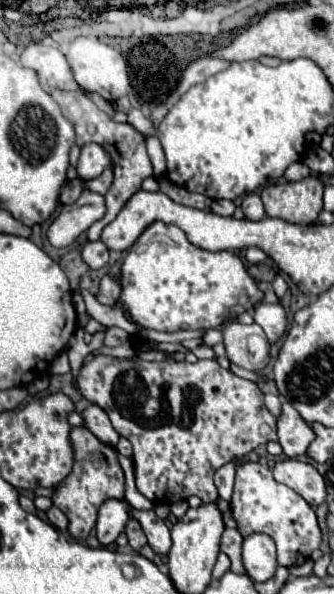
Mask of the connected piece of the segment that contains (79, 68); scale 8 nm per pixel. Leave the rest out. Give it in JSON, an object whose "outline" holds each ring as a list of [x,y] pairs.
{"outline":[[[76,37],[66,53],[68,65],[74,73],[74,79],[78,87],[86,93],[96,93],[104,97],[106,101],[114,103],[120,97],[124,97],[130,89],[130,77],[128,77],[128,63],[126,59],[106,43],[100,43],[96,37]]]}

